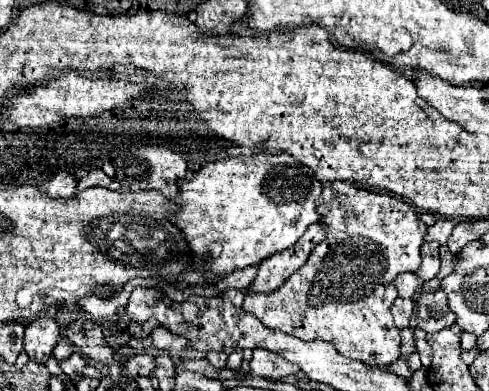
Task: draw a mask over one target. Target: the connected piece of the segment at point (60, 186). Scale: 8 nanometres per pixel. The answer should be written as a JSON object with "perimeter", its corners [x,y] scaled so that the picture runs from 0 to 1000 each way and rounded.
{"perimeter":[[[123,437],[106,463],[102,463],[102,473],[98,473],[98,499],[106,499],[110,509],[119,504],[131,504],[131,509],[139,509],[139,504],[147,504],[151,494],[155,494],[155,468],[160,468],[160,458],[151,453],[151,442],[143,442],[143,437]]]}

